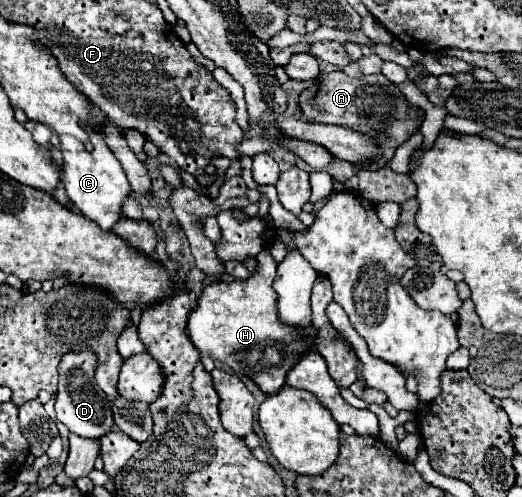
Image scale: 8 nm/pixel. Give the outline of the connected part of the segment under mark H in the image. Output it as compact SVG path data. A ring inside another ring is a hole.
M268 250L260 252L260 264L256 272L246 280L232 280L232 282L216 282L204 288L202 298L198 300L198 306L190 312L188 318L188 334L194 346L200 350L200 354L212 356L220 360L220 364L228 366L236 374L244 374L252 378L252 382L266 394L278 394L280 388L286 382L286 374L290 368L298 364L298 360L306 354L306 350L312 350L318 342L318 330L312 326L310 330L296 330L294 326L286 326L278 318L278 296L272 290L272 280L276 274L276 260Z

